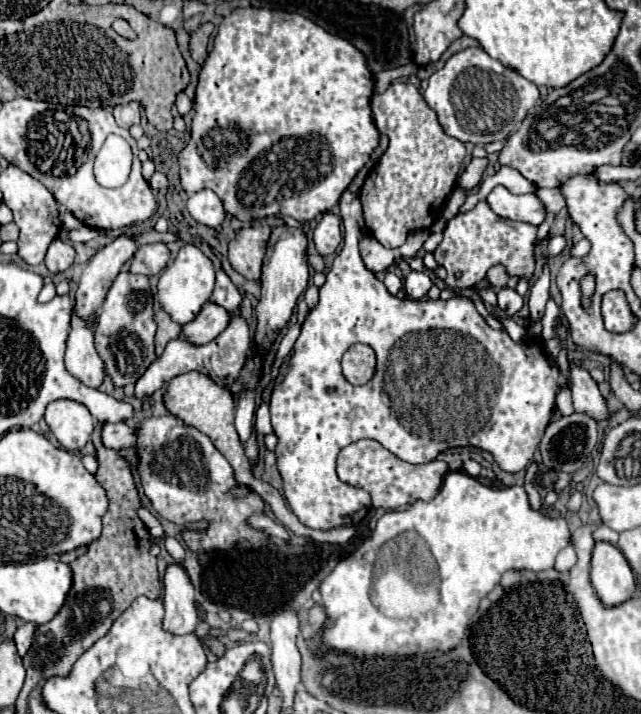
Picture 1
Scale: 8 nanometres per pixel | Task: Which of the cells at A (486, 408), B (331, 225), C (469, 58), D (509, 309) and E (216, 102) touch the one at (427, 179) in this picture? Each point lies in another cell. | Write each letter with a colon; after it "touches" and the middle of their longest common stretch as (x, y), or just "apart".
A: touches (362, 213)
B: apart
C: touches (438, 119)
D: apart
E: touches (372, 115)

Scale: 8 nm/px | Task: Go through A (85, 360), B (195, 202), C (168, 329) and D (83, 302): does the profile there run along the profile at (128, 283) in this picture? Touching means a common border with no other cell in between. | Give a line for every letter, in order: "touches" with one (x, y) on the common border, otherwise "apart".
A: touches (98, 352)
B: apart
C: touches (155, 334)
D: touches (108, 290)

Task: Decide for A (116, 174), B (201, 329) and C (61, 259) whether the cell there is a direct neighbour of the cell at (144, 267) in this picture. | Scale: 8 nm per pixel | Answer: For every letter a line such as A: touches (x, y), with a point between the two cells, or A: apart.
A: apart
B: apart
C: apart

